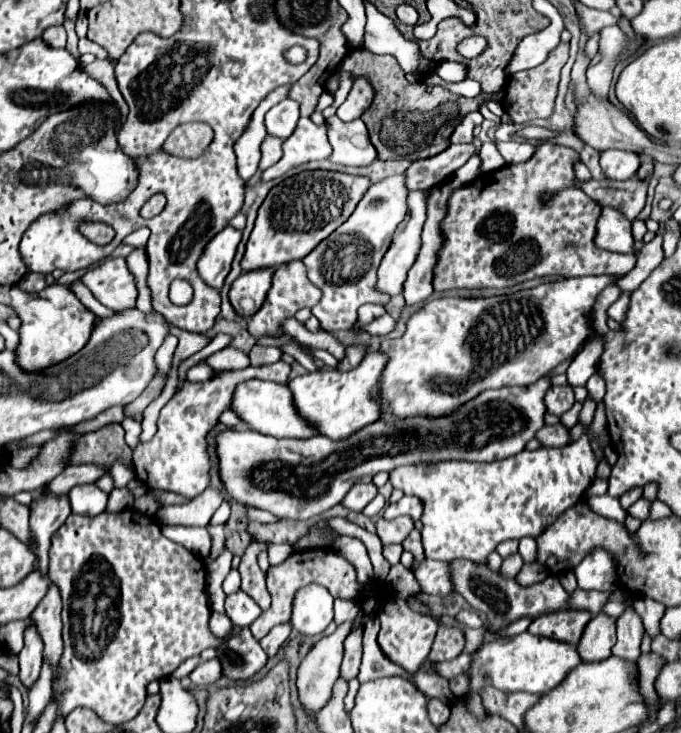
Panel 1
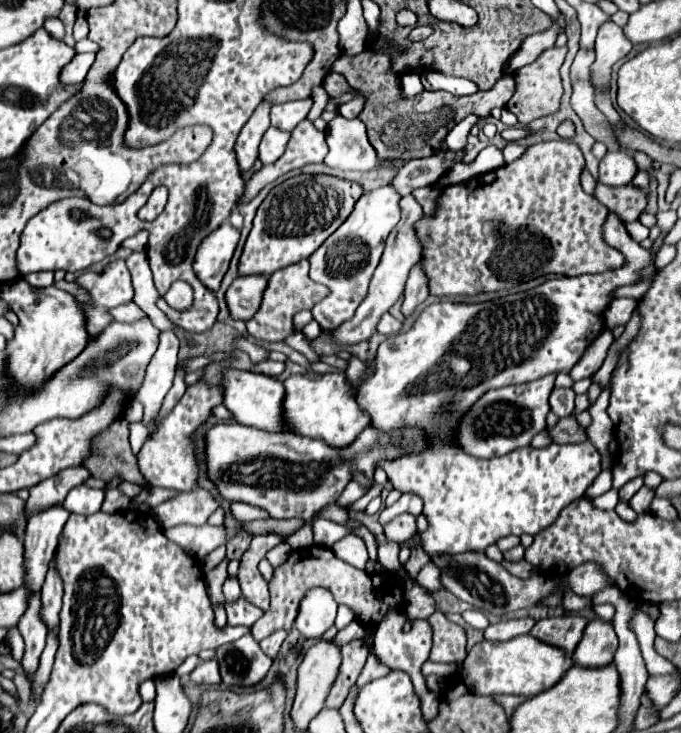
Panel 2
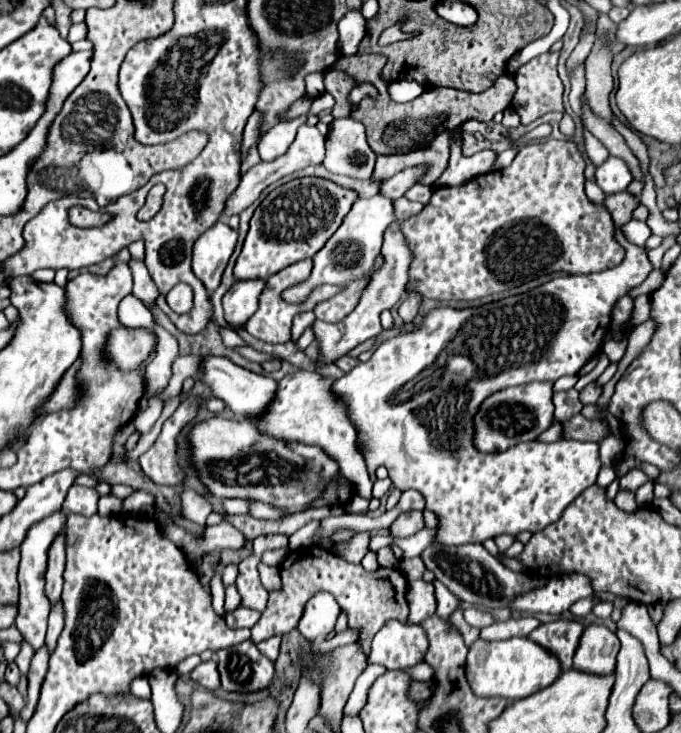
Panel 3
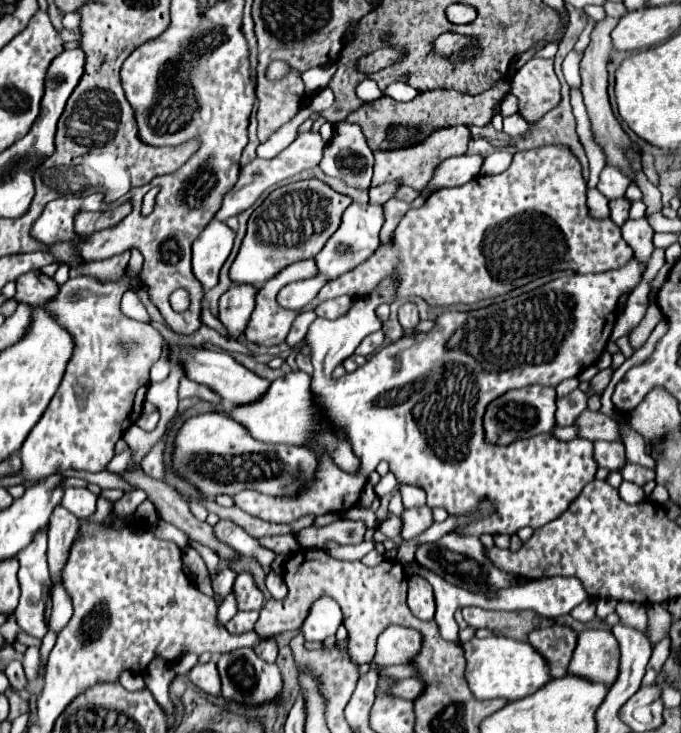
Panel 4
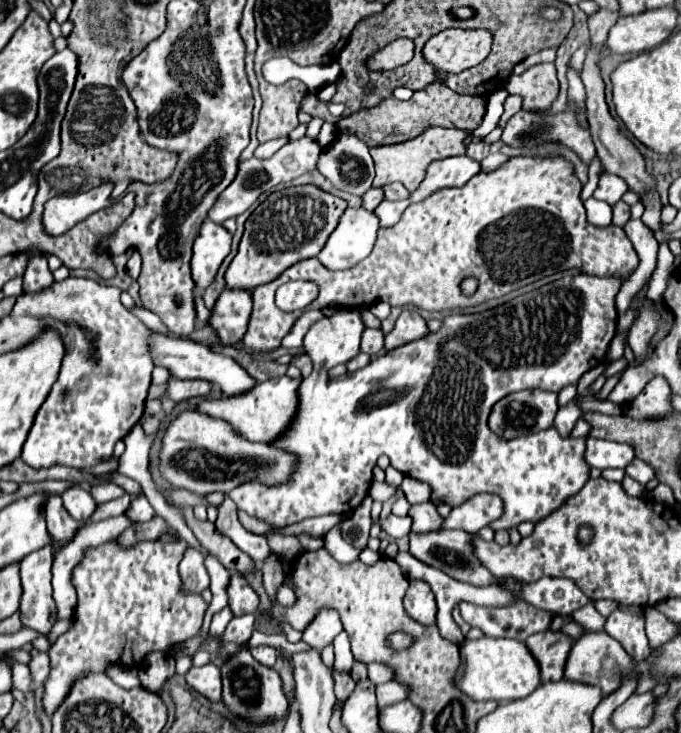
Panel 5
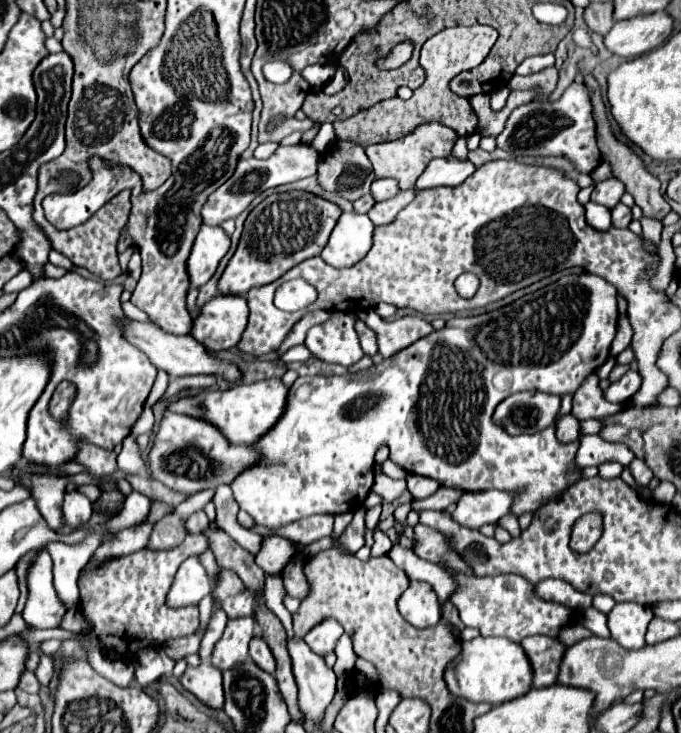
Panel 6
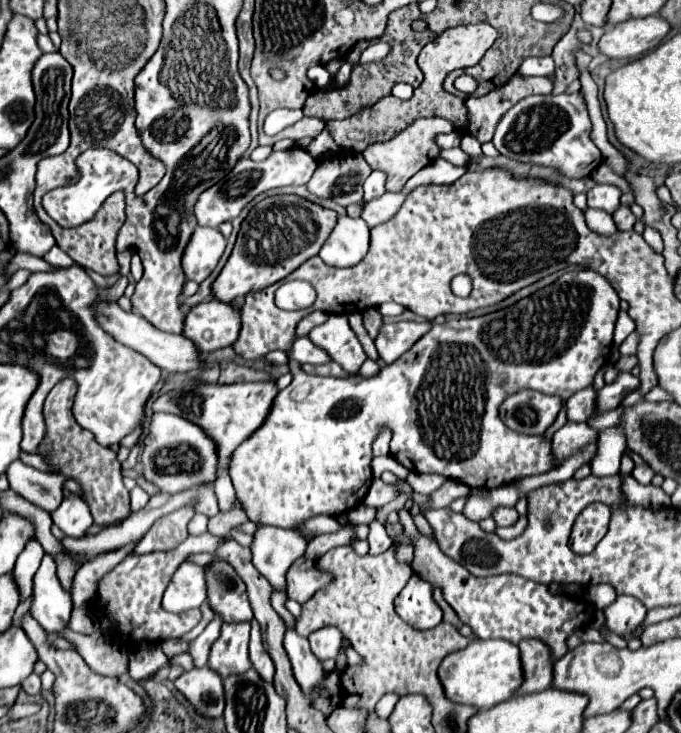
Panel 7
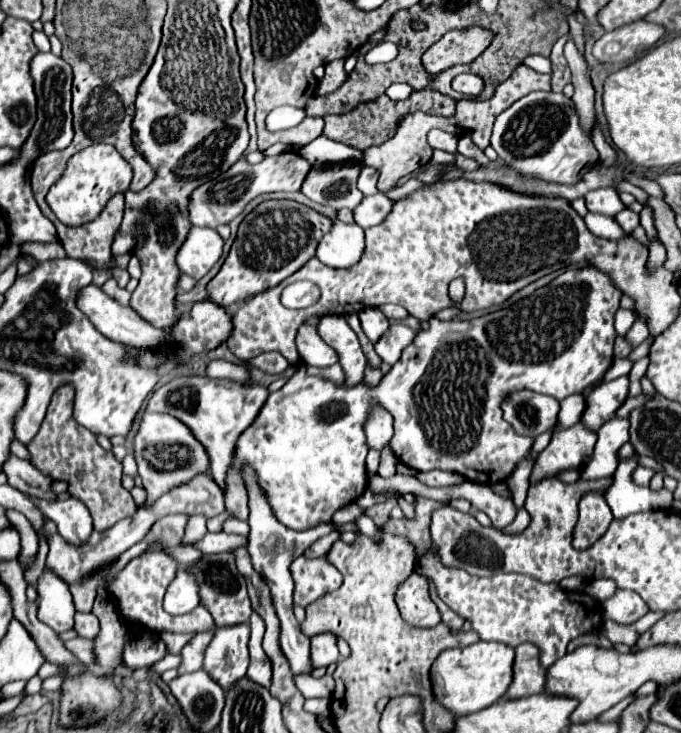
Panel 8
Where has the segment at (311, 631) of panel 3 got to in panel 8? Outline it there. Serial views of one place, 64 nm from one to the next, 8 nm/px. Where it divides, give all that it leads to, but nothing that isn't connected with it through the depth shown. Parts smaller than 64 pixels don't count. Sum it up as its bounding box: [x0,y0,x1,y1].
[310,634,340,668]

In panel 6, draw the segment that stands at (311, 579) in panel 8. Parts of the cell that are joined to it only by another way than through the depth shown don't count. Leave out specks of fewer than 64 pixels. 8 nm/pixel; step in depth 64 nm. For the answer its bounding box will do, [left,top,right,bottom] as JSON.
[282,560,310,600]

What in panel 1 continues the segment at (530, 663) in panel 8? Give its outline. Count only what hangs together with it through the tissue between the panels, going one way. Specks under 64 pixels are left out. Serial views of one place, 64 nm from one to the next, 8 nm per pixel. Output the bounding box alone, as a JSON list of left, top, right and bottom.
[528,610,592,644]

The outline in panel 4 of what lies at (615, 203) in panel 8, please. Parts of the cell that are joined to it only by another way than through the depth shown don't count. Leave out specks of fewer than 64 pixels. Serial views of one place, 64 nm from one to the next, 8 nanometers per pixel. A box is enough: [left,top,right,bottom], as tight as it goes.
[598,166,630,200]

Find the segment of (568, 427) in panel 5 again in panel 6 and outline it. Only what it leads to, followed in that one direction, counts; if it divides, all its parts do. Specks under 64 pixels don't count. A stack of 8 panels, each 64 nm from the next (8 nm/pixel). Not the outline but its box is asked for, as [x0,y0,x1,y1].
[556,414,582,444]

